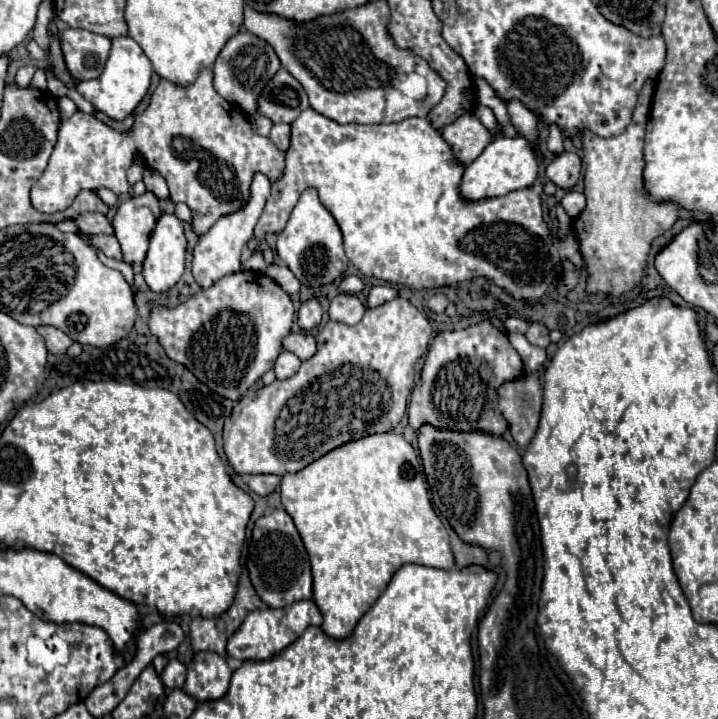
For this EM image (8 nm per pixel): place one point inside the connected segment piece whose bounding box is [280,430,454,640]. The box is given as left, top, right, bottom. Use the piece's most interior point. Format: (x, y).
(360, 518)

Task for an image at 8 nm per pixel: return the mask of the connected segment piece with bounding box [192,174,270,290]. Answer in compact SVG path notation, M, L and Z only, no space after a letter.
M262 174L254 176L250 192L252 192L252 198L246 204L246 208L242 208L242 210L238 210L238 212L234 212L230 216L222 216L222 220L218 220L206 234L202 234L198 244L194 246L192 274L194 274L194 280L200 284L202 290L214 286L220 278L240 270L242 248L252 238L252 230L254 230L254 226L256 226L256 222L258 222L258 218L262 214L262 208L264 208L268 196L270 196L270 182L268 182L268 178L262 176Z

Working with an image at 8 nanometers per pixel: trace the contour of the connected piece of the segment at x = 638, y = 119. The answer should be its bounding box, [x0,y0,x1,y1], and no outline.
[574,80,678,296]

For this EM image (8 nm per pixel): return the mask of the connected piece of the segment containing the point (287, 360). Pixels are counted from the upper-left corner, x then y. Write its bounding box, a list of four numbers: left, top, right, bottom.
[274,350,302,380]

